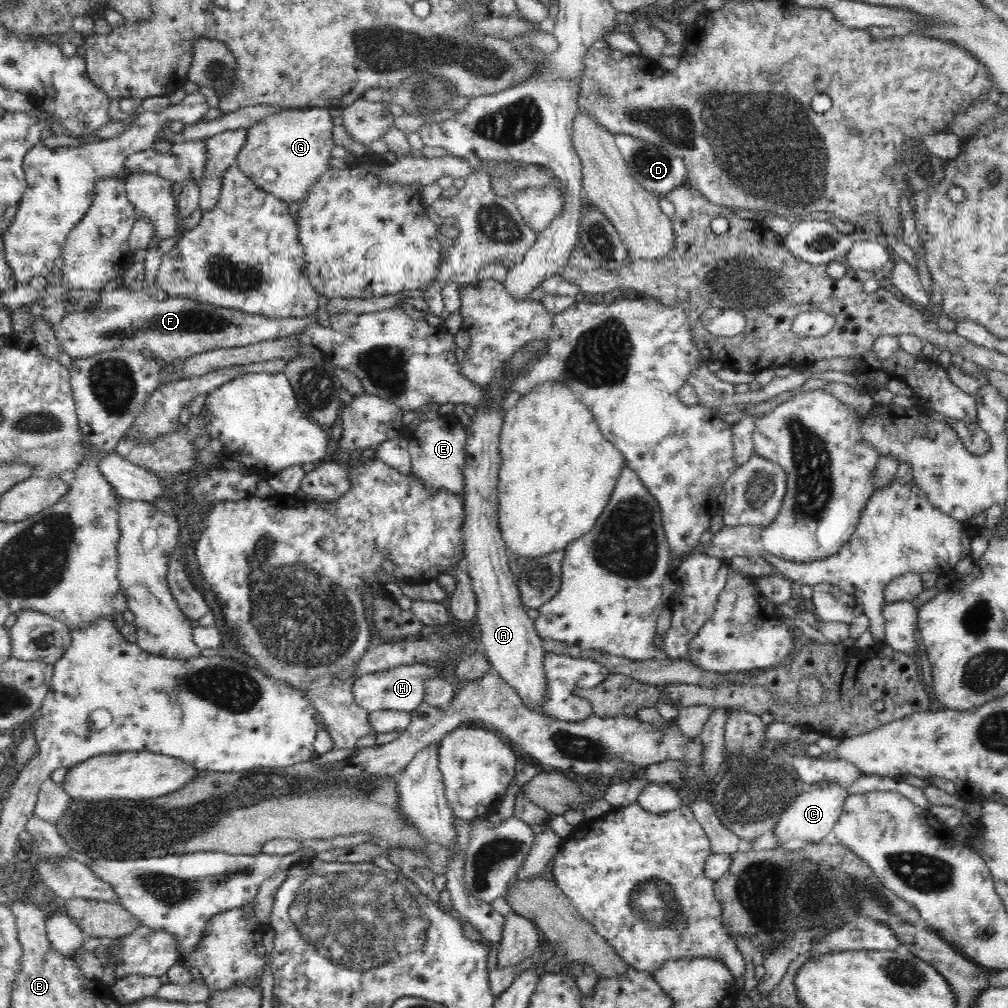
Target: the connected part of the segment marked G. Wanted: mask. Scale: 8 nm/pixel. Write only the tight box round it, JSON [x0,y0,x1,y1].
[237,107,337,203]

